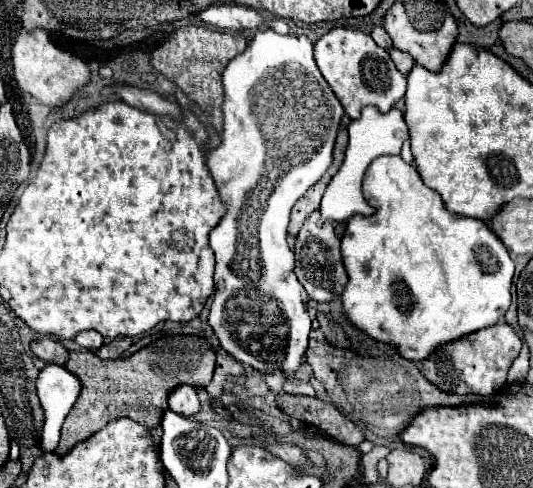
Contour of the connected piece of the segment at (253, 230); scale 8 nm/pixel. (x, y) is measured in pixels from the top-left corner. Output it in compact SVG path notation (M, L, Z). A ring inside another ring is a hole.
M258 29L252 37L252 41L248 43L246 51L236 55L224 69L222 73L222 81L224 81L224 131L222 131L222 143L218 149L208 151L208 167L210 173L214 177L214 183L220 191L222 201L228 205L228 213L224 215L224 219L220 221L220 225L216 225L210 233L210 247L216 255L216 273L214 273L214 283L216 283L216 293L214 293L214 301L210 307L210 315L208 315L208 323L214 329L220 345L224 347L224 351L228 351L236 361L250 365L262 373L274 373L274 371L284 371L284 373L292 373L300 367L304 351L308 347L308 333L310 333L310 317L306 311L306 303L308 303L308 295L304 291L304 287L298 283L296 275L294 275L294 253L290 251L288 243L286 243L286 229L288 229L288 221L290 221L290 211L294 207L294 203L306 193L306 189L310 189L330 167L332 163L332 149L334 149L334 141L336 141L336 133L338 133L338 125L340 119L344 115L344 109L340 105L340 101L336 99L336 95L332 93L330 85L326 83L326 79L322 77L316 61L314 61L314 45L306 35L280 35L272 29Z

